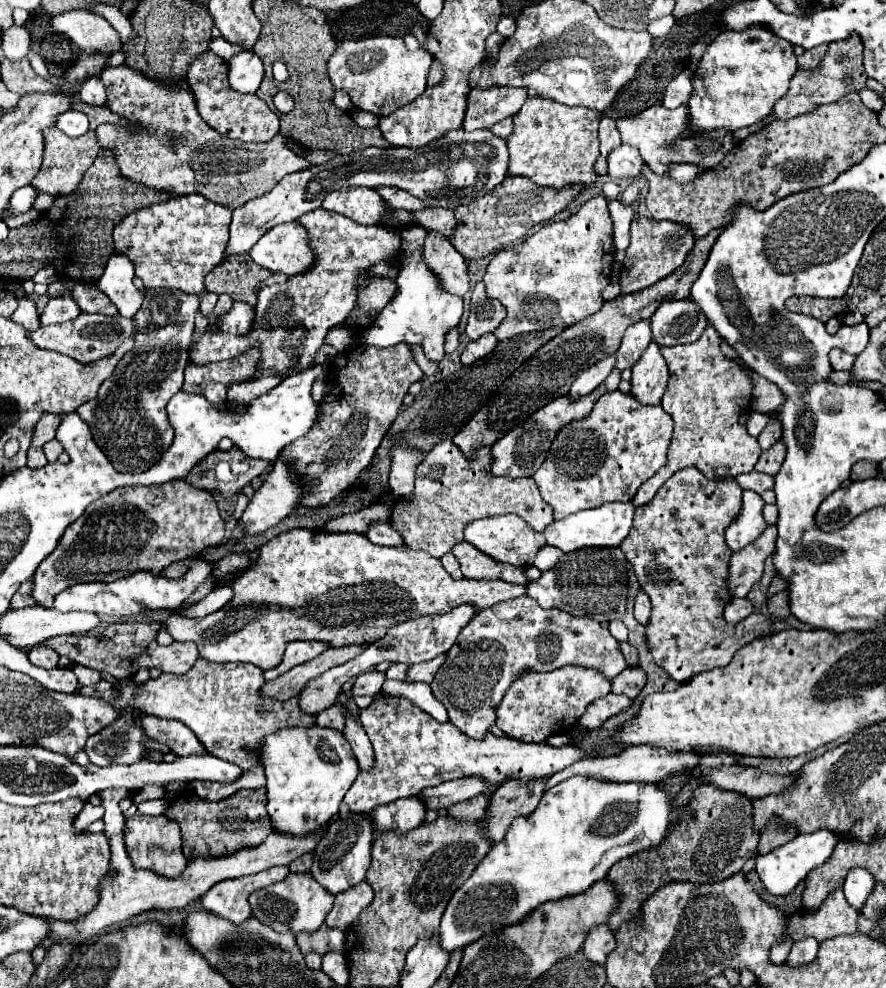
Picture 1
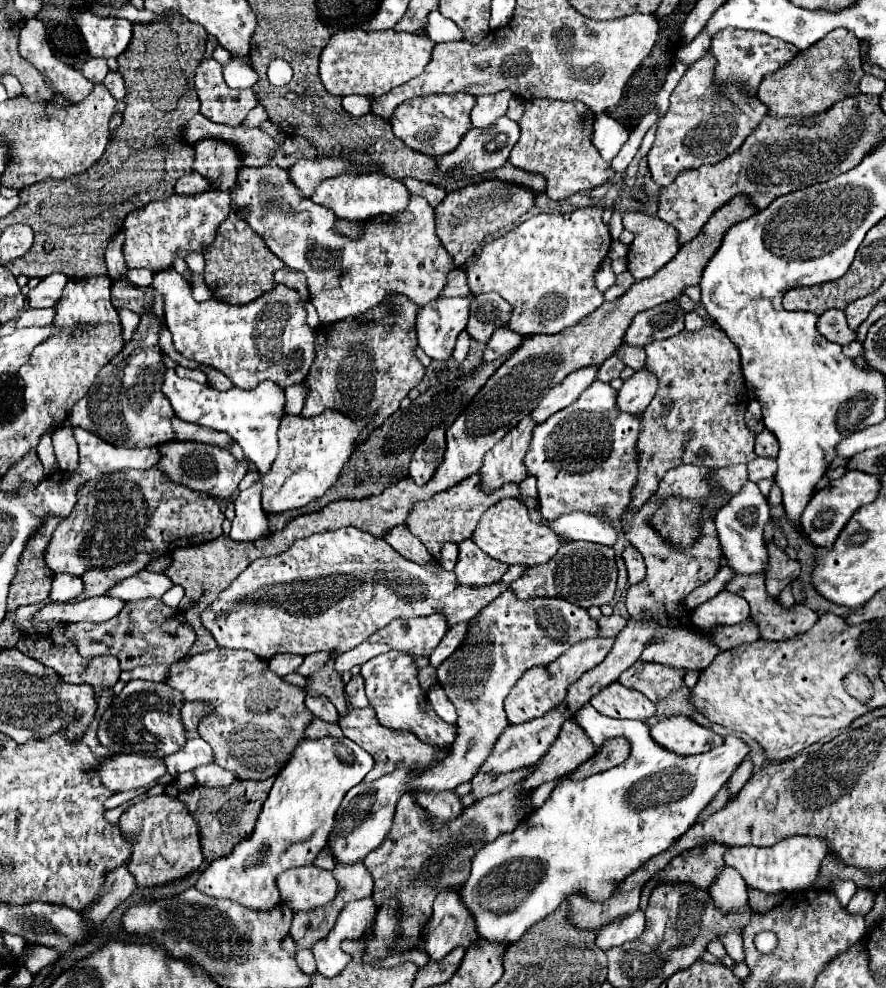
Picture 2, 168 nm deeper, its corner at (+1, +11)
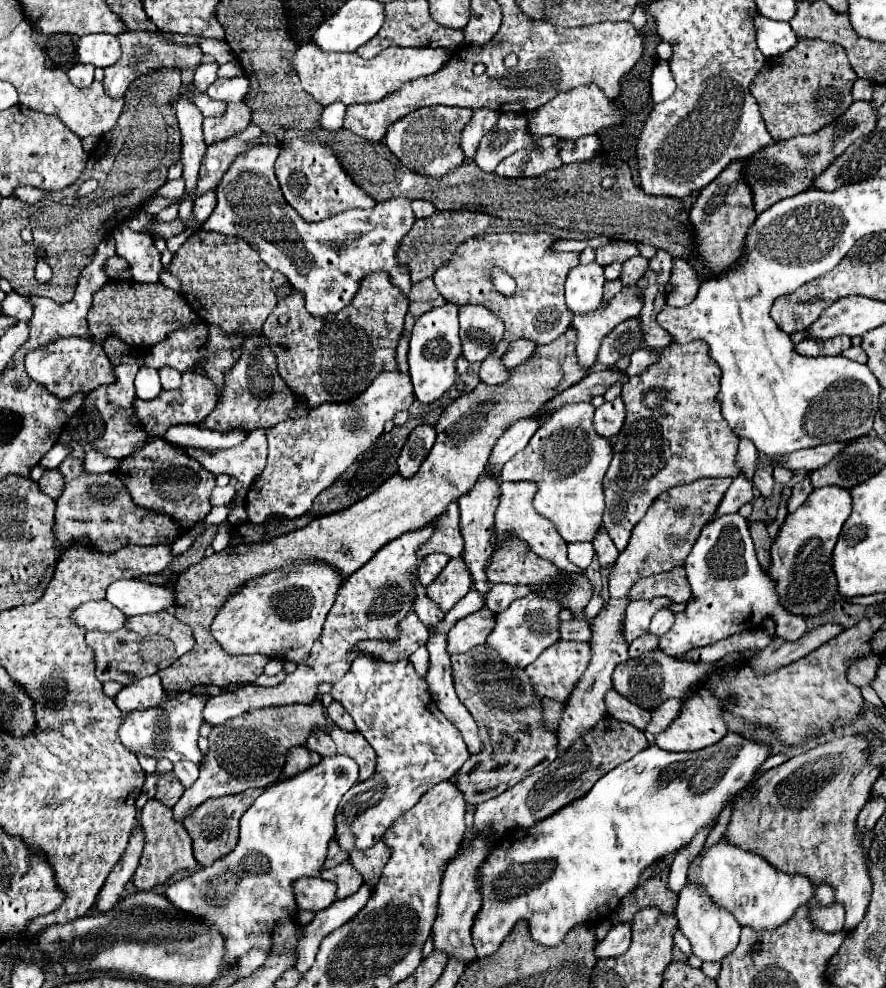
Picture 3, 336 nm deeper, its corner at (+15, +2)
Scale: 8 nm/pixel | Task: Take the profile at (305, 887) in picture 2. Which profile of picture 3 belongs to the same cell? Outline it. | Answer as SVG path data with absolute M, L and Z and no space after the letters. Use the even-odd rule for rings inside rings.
M300 878L292 882L292 890L298 910L320 912L334 902L336 884L322 878Z

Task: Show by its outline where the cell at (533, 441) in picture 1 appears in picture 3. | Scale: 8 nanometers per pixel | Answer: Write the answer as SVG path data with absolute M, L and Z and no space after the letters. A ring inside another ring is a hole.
M482 476L480 480L476 480L476 484L470 488L468 494L464 494L460 500L458 500L458 506L460 506L460 528L462 528L462 536L464 536L464 552L462 552L462 558L464 562L468 564L472 576L474 576L474 588L480 592L480 594L486 594L488 592L488 586L486 586L486 562L494 550L492 546L492 540L494 540L494 532L492 532L492 524L494 524L494 512L496 512L496 496L500 494L500 480L498 476Z

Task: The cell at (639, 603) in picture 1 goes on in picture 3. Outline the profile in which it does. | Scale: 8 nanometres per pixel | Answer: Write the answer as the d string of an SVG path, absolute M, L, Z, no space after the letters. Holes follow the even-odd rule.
M604 528L598 532L598 536L594 538L592 544L594 544L596 556L598 556L598 560L600 560L600 566L612 568L612 564L616 562L616 556L618 556L620 552L618 552L616 546L612 544L612 540L610 540L610 536L604 532Z

